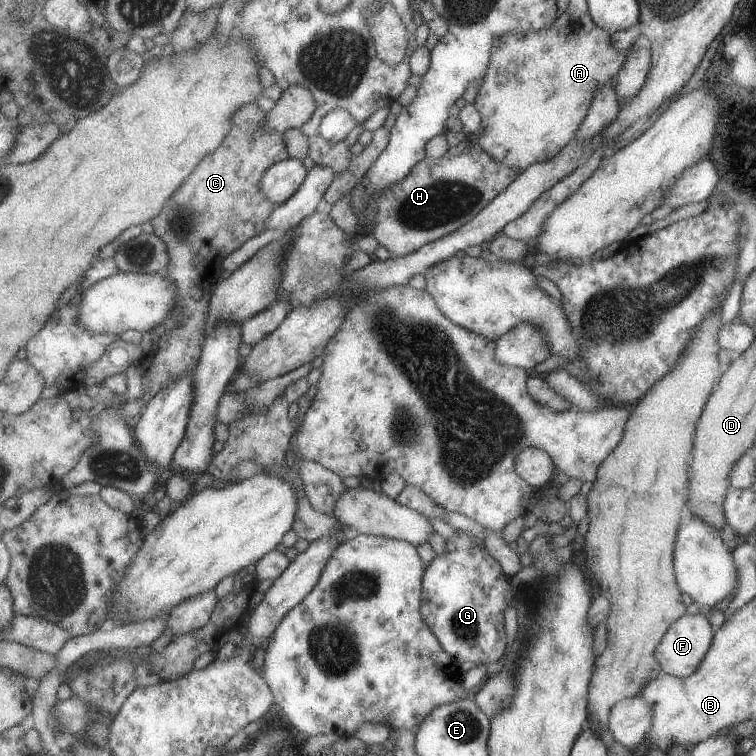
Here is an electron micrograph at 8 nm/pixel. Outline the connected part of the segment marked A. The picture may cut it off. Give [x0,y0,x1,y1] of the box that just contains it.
[473,23,628,172]

